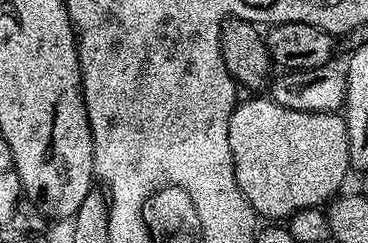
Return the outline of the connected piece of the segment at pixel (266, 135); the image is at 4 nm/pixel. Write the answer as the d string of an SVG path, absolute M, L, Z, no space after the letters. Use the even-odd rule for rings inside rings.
M271 98L241 99L232 112L228 137L238 190L246 194L257 217L268 222L284 222L298 210L327 205L343 189L340 187L350 173L346 122L343 115L334 112L290 110L286 106L278 106Z

